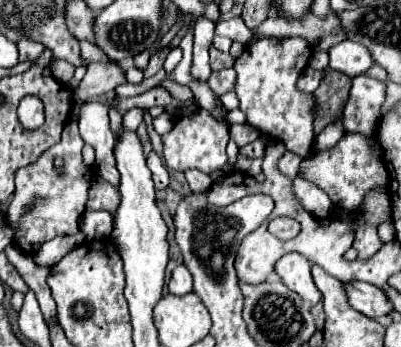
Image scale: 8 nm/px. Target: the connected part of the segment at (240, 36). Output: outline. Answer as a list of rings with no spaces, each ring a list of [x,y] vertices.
[[[235,17],[227,21],[222,21],[215,26],[215,35],[226,36],[239,43],[247,43],[251,37],[251,31],[245,27],[245,21],[241,17]]]

